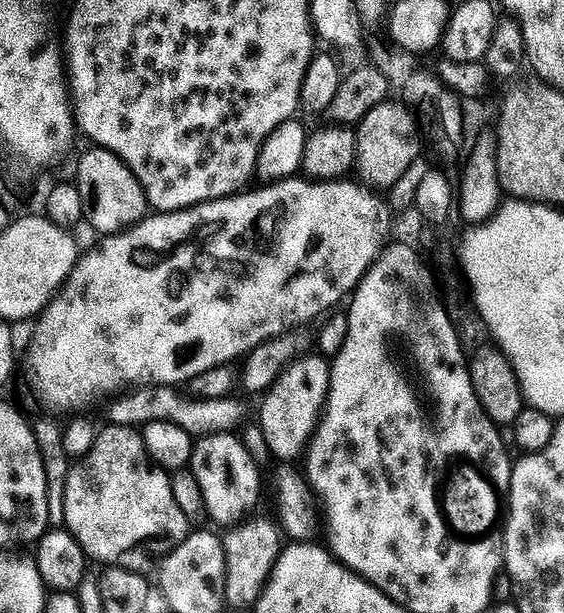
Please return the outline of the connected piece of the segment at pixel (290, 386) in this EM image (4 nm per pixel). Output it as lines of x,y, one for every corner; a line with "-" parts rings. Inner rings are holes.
316,357
297,358
293,363
289,362
264,395
265,403
261,406
259,425
274,459
300,459
319,424
329,396
331,366
324,357

